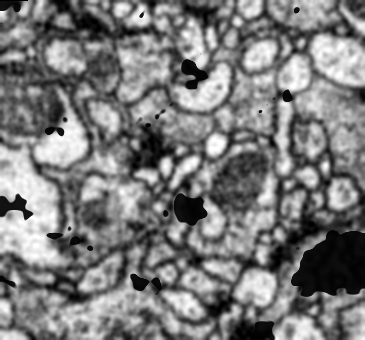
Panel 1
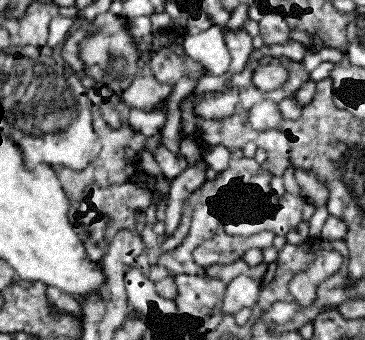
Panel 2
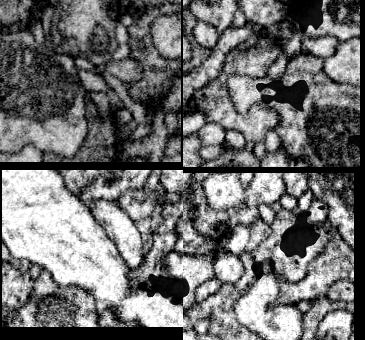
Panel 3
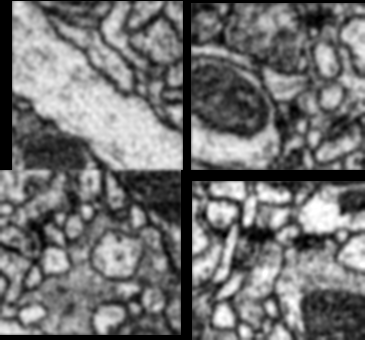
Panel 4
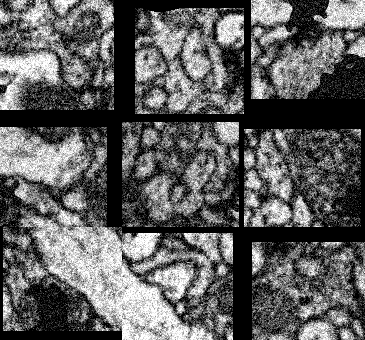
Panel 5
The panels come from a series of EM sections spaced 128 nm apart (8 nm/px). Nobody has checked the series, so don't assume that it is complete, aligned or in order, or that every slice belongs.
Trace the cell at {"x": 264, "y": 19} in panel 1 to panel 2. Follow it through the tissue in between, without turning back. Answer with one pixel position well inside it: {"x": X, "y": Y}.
{"x": 294, "y": 51}

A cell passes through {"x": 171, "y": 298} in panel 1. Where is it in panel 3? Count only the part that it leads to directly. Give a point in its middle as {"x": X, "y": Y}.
{"x": 117, "y": 225}

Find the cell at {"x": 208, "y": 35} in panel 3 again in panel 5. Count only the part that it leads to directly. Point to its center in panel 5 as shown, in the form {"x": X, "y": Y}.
{"x": 336, "y": 9}

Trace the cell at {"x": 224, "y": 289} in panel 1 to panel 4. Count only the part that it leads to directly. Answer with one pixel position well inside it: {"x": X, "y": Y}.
{"x": 6, "y": 260}

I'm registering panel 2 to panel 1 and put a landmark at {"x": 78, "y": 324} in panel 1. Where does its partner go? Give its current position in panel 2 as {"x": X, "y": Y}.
{"x": 67, "y": 325}

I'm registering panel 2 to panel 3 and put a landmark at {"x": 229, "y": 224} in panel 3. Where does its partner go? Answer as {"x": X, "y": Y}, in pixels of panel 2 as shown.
{"x": 241, "y": 241}

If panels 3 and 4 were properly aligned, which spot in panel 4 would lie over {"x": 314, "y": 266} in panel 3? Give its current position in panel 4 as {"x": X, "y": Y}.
{"x": 135, "y": 266}

